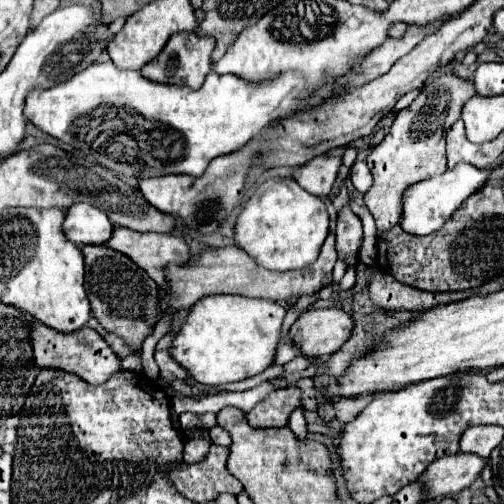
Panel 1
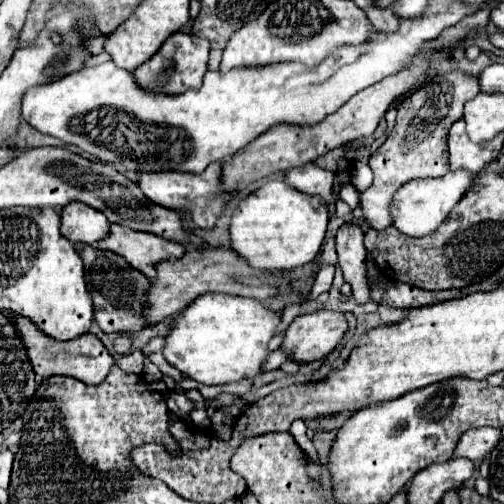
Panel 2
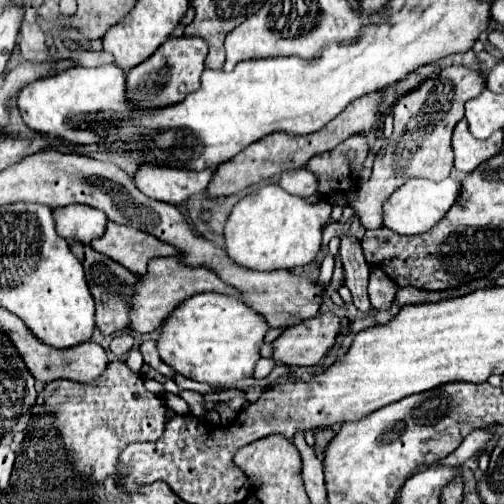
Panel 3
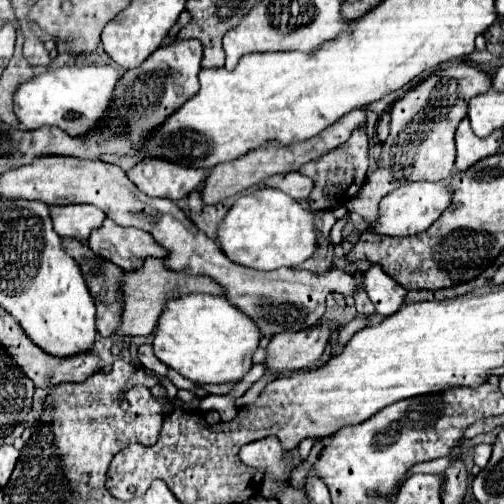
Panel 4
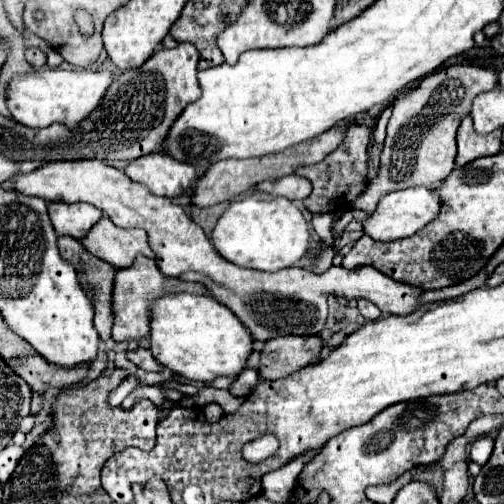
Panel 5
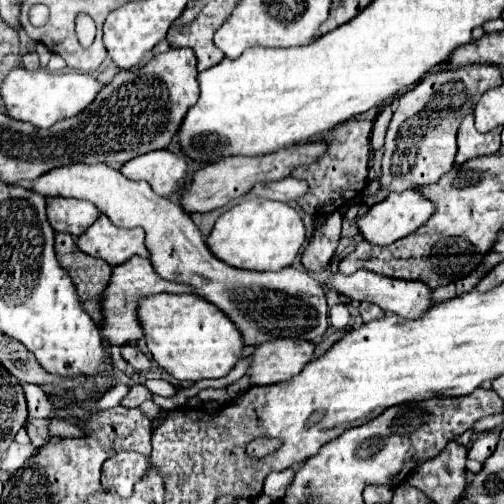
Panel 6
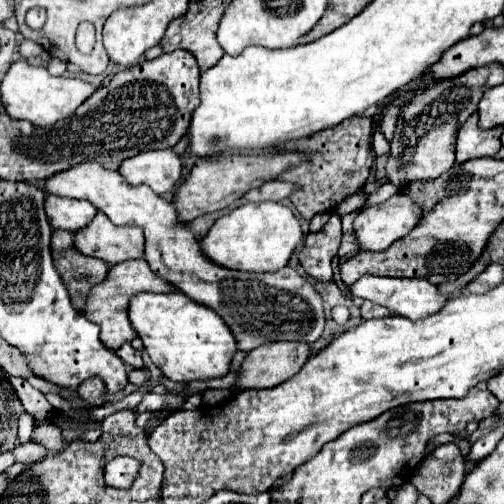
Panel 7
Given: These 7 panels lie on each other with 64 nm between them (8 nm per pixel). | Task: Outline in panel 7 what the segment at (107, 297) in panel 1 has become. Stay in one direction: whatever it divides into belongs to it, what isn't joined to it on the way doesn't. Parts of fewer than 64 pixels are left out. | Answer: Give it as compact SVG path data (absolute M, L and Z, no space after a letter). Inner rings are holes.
M54 230L50 240L50 250L54 258L54 266L62 276L72 304L76 310L84 310L88 290L104 280L108 266L98 258L90 258L80 254L70 238L68 230Z

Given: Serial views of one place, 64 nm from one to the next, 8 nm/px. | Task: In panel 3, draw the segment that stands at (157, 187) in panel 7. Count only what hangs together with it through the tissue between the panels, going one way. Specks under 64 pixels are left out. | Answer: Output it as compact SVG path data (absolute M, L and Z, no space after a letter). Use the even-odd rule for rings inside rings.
M140 164L140 168L134 174L134 184L148 198L180 206L188 200L188 196L206 192L212 174L214 174L212 170L196 172L196 170L178 170L178 168L164 168L154 164Z

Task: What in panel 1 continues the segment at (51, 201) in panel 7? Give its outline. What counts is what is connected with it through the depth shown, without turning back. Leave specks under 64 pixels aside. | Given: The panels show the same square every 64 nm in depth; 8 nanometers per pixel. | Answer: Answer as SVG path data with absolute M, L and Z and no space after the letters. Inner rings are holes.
M76 202L66 208L66 220L62 228L66 238L78 248L86 244L104 244L114 230L108 216L86 202Z

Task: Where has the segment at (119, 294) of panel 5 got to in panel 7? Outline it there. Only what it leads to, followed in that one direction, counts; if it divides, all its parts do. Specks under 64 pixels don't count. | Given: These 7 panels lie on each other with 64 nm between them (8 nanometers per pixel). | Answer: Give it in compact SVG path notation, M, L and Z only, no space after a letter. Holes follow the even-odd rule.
M128 260L118 266L112 266L108 270L108 280L96 284L92 292L88 294L88 304L84 308L84 316L100 326L100 340L110 348L116 350L126 342L132 342L136 338L136 332L132 332L130 320L128 320L128 300L136 296L138 292L172 292L174 288L162 280L160 276L154 276L146 260Z

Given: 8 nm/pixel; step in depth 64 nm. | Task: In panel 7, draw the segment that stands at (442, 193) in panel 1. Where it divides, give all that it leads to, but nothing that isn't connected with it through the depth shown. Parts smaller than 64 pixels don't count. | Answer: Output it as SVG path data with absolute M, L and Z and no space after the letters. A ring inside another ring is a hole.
M394 194L382 204L364 208L354 220L358 248L364 252L386 250L400 236L408 234L420 216L420 206L412 204L404 194Z

